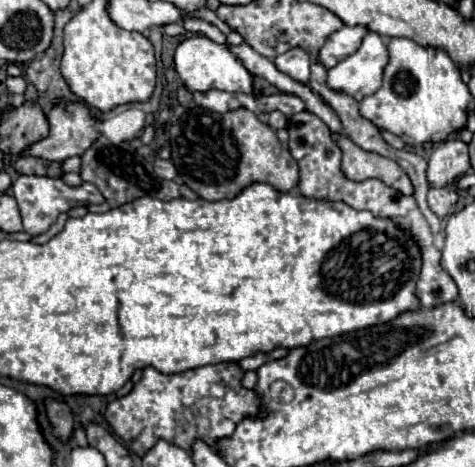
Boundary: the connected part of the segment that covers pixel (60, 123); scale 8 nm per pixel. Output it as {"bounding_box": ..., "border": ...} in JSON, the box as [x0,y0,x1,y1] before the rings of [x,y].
{"bounding_box":[24,102,100,162],"border":[[[56,102],[56,104],[52,104],[52,108],[48,112],[48,122],[50,122],[50,136],[46,140],[36,142],[24,154],[32,154],[32,156],[46,158],[46,160],[64,162],[70,156],[82,156],[98,140],[98,136],[100,136],[100,130],[96,128],[98,120],[80,102],[64,102],[64,104]]]}

